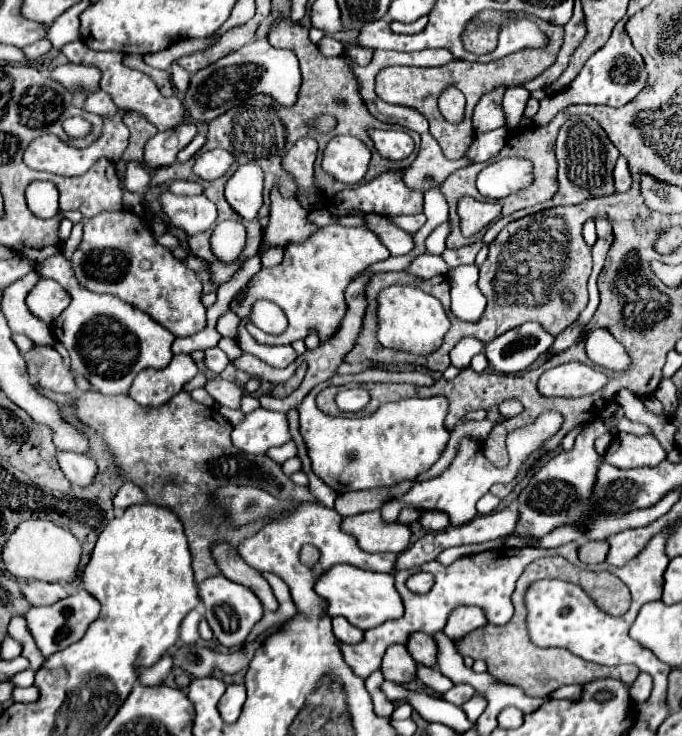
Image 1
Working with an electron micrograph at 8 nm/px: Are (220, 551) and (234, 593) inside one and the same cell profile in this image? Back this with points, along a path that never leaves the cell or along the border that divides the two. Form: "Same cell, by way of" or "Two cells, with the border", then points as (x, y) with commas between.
Two cells, with the border (222, 574), (227, 579), (239, 583), (239, 585), (244, 585), (253, 591), (264, 608)

